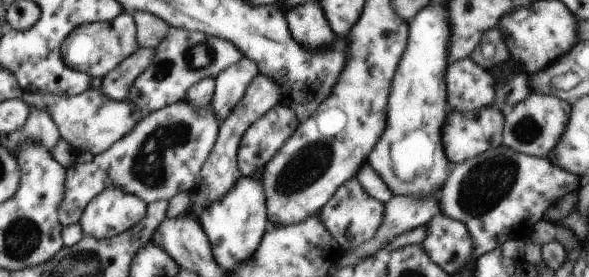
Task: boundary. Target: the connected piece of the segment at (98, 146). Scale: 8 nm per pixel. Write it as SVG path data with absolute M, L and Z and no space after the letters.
M91 87L91 90L78 95L58 95L43 91L22 90L20 98L24 99L30 107L47 111L47 114L50 114L57 123L61 137L71 144L73 149L80 152L91 152L93 155L105 153L149 114L144 113L127 99L120 101L112 99L102 91L101 87Z

